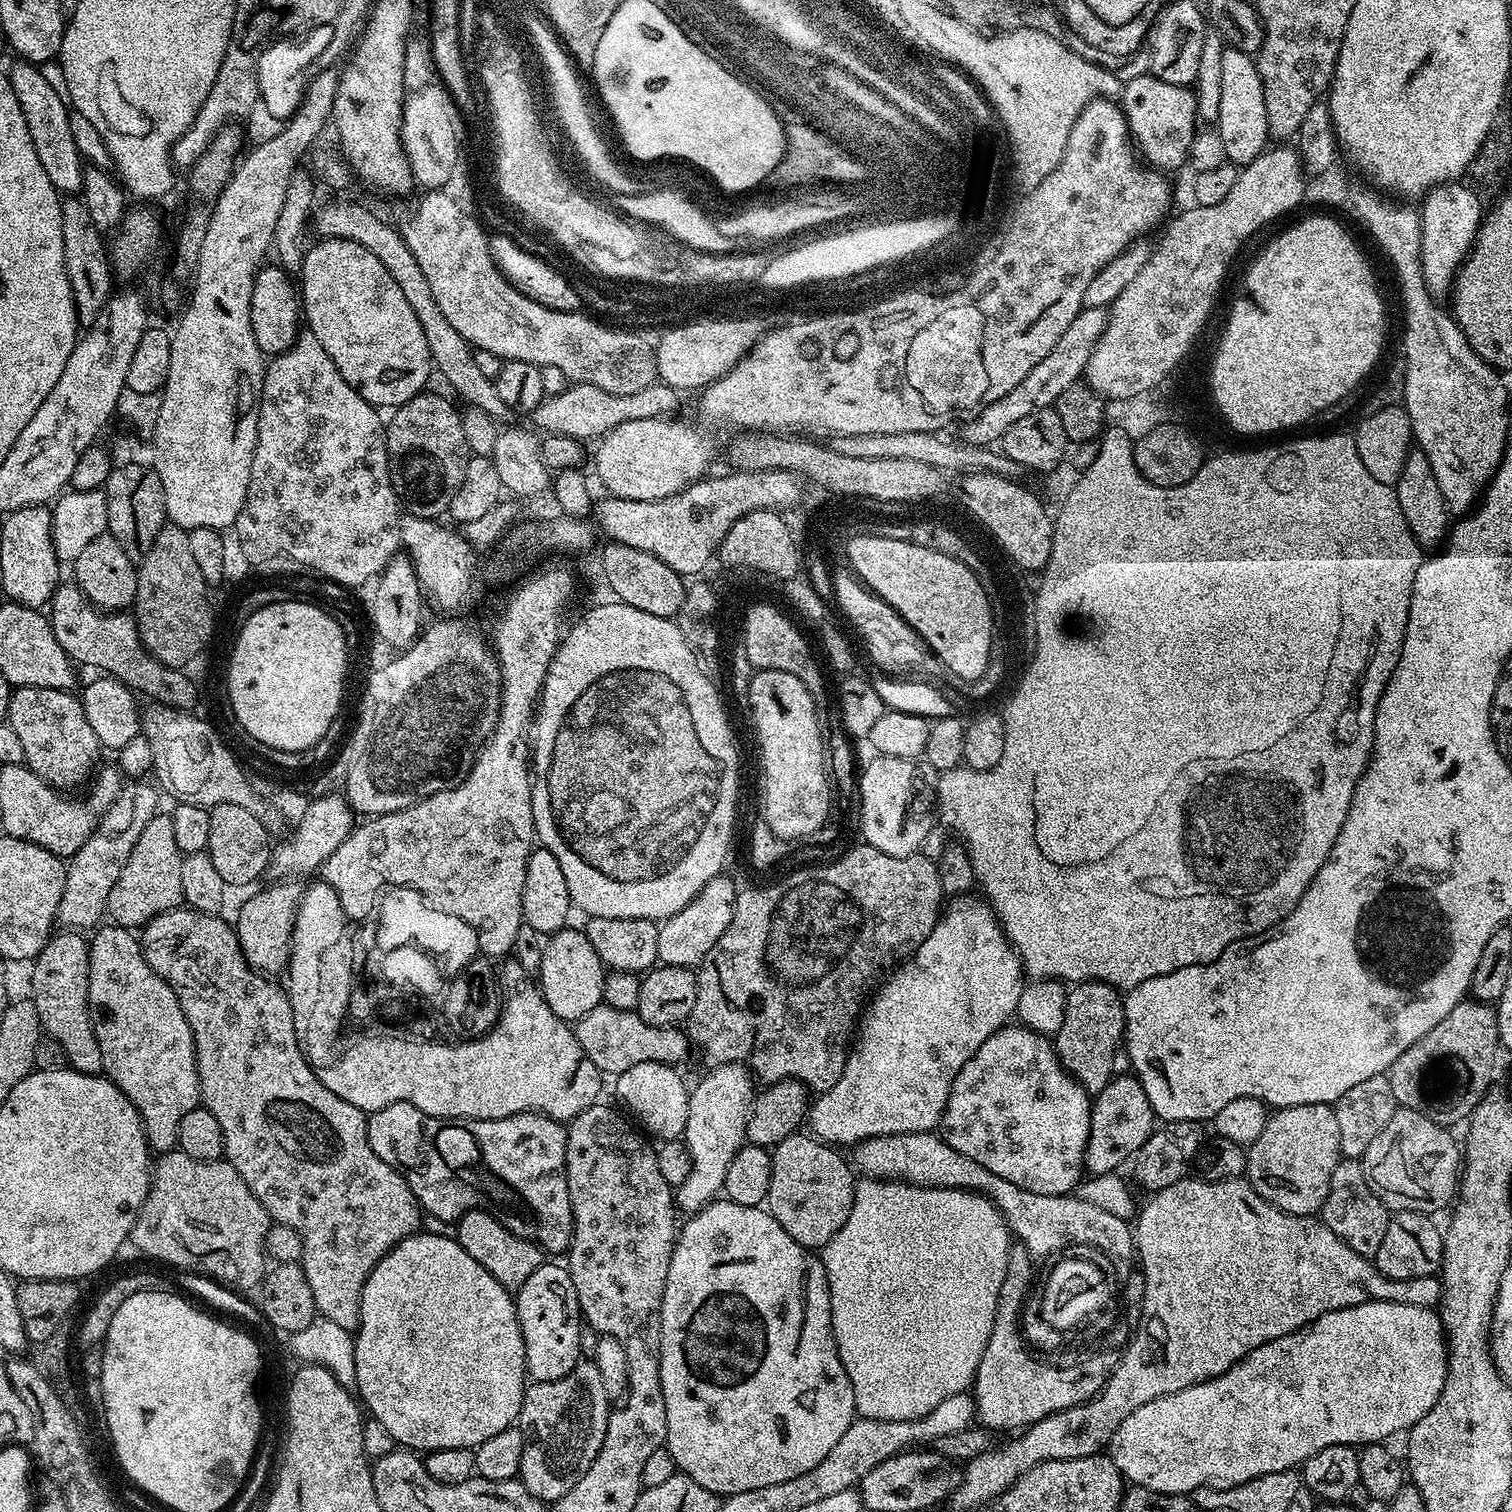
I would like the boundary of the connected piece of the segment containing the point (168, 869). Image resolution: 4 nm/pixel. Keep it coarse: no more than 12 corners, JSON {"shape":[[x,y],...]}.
{"shape":[[171,815],[150,818],[114,890],[111,923],[140,930],[181,907]]}

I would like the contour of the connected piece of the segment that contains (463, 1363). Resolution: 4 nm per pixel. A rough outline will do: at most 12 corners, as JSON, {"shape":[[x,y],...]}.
{"shape":[[421,1230],[360,1295],[355,1391],[420,1454],[520,1419],[513,1293]]}

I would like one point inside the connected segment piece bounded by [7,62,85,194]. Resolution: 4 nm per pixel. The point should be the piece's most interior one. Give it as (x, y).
(46, 115)

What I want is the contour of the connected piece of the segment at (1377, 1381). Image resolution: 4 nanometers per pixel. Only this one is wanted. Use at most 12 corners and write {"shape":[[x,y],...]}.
{"shape":[[1330,1310],[1122,1418],[1183,1496],[1379,1444],[1438,1402],[1439,1311]]}

